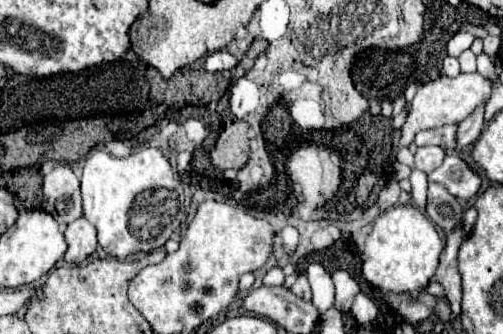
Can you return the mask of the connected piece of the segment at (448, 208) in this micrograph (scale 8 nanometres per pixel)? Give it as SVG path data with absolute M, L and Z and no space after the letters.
M435 182L429 184L425 210L427 210L427 216L445 232L451 232L455 226L461 224L461 216L463 216L461 204L441 184L435 184Z

